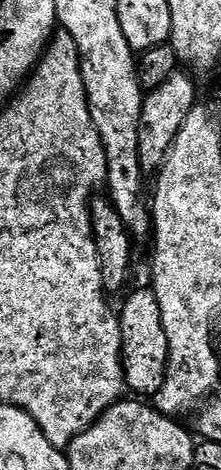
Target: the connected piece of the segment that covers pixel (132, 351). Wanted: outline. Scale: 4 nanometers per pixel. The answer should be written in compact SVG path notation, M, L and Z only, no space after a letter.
M152 289L135 292L126 301L125 308L119 311L119 318L121 320L121 365L125 370L126 388L137 397L155 396L159 393L167 373L169 346L167 333L163 333L163 317L159 313L159 301Z

